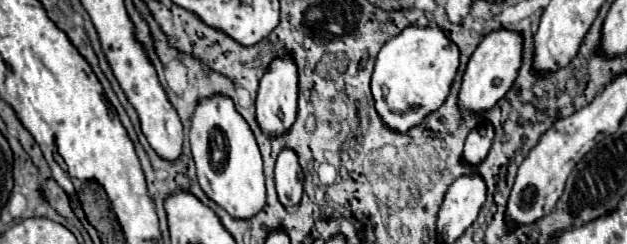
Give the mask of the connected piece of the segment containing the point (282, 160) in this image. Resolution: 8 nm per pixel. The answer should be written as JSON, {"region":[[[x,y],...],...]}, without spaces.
{"region":[[[285,148],[277,156],[275,164],[275,182],[277,182],[277,194],[285,208],[291,208],[293,204],[301,202],[303,194],[303,172],[297,160],[297,154],[291,148]]]}

